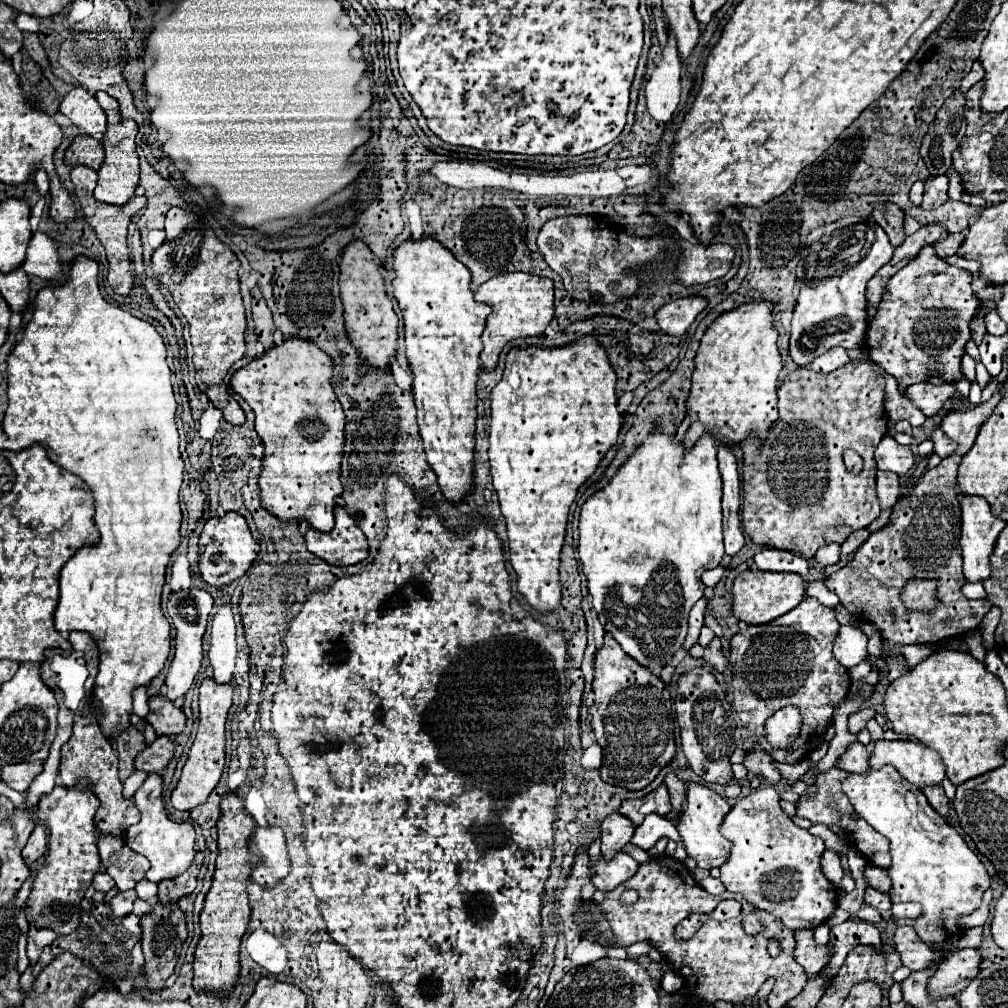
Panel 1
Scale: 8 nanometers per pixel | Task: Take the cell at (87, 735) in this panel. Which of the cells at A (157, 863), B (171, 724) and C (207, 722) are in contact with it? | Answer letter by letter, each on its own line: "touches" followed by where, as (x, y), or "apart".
A: touches (138, 821)
B: apart
C: apart

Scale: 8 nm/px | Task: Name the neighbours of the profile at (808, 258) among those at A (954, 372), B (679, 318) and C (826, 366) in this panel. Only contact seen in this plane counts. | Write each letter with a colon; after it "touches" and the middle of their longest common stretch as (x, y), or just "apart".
A: touches (866, 335)
B: apart
C: touches (828, 350)

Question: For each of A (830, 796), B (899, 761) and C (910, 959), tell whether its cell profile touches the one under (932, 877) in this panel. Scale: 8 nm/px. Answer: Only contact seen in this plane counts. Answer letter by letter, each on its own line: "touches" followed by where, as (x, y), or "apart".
A: touches (866, 821)
B: touches (899, 773)
C: touches (925, 943)

